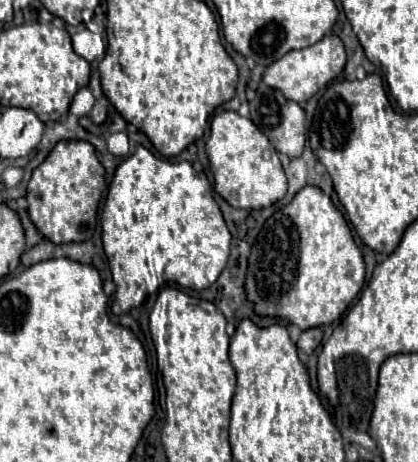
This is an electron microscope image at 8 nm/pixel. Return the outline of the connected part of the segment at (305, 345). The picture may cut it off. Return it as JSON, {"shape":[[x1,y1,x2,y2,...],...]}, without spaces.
{"shape":[[309,328,309,330,303,330,299,340,297,340,297,348,303,352,303,354,313,354,313,350,321,344,321,338,323,338,323,330,321,328]]}

